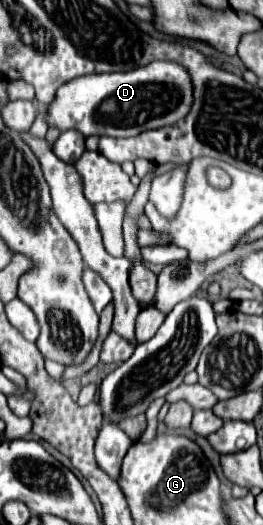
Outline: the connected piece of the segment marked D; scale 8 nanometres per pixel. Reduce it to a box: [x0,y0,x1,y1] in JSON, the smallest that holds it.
[46,62,192,138]

